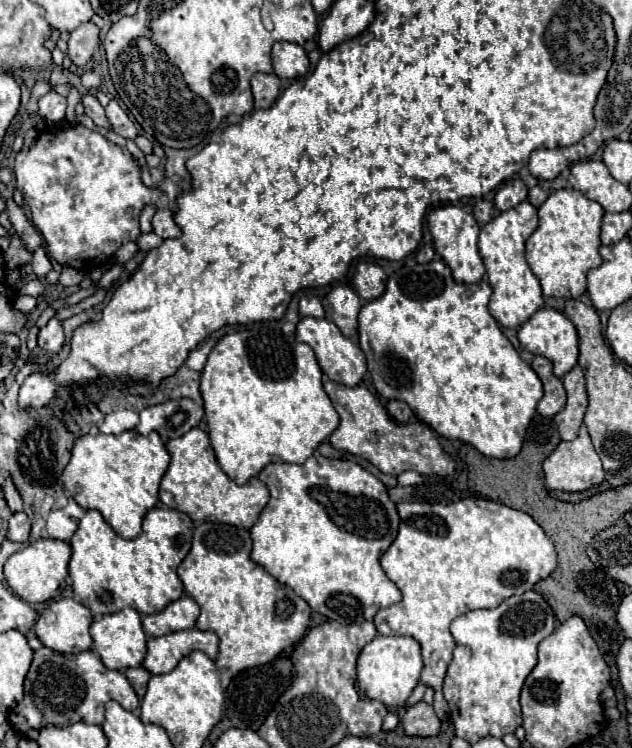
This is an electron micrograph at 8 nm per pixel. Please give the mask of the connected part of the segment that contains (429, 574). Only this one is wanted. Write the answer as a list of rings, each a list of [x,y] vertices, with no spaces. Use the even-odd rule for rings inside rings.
[[[465,498],[455,504],[429,504],[429,502],[401,502],[397,504],[401,516],[399,532],[389,550],[381,556],[381,568],[391,582],[397,584],[403,598],[401,602],[381,608],[375,614],[377,632],[383,636],[413,636],[421,644],[423,672],[419,682],[435,688],[435,714],[445,720],[449,714],[441,686],[451,662],[455,640],[449,632],[451,622],[469,610],[495,608],[513,594],[531,590],[539,580],[547,578],[557,566],[557,552],[553,542],[547,538],[543,528],[527,514],[495,500],[487,498]]]

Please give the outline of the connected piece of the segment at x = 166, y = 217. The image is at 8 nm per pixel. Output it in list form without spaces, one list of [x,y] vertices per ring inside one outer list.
[[[163,208],[163,210],[157,210],[155,216],[153,216],[153,232],[157,236],[161,236],[163,240],[165,238],[179,238],[181,230],[179,226],[175,224],[173,220],[173,212],[169,208]]]

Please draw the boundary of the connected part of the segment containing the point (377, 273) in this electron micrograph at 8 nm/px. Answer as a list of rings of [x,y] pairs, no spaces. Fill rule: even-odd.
[[[359,262],[353,276],[355,276],[353,286],[357,288],[357,294],[361,300],[369,302],[369,300],[375,300],[383,294],[387,276],[381,266],[377,266],[373,262]]]

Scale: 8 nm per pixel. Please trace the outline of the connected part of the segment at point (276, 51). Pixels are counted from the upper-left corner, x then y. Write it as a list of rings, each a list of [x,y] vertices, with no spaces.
[[[275,42],[273,44],[273,70],[279,78],[305,76],[309,70],[307,52],[293,42]]]

